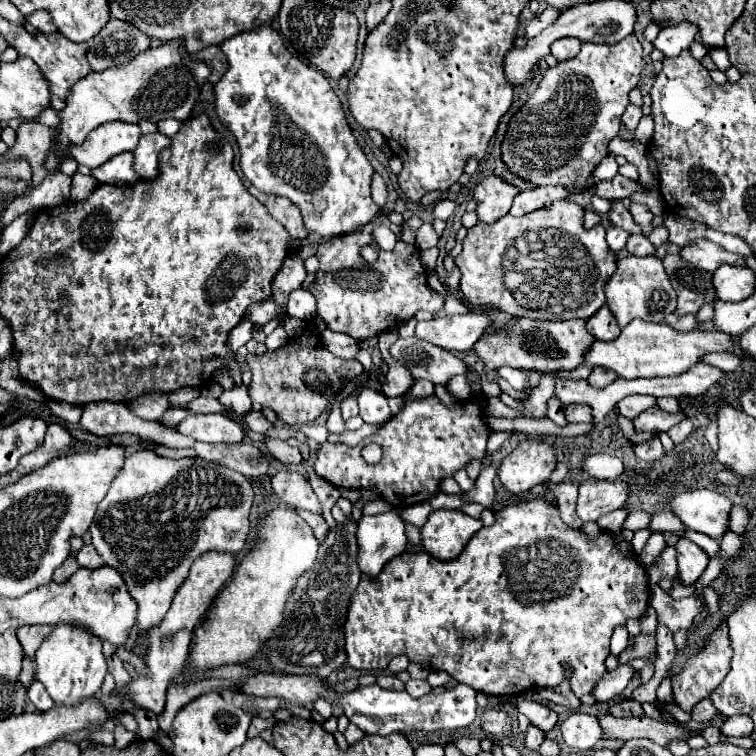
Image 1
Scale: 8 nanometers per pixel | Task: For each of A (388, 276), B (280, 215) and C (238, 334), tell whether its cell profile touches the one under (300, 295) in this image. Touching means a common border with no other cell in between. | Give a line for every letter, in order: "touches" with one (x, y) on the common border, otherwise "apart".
A: touches (315, 300)
B: apart
C: apart

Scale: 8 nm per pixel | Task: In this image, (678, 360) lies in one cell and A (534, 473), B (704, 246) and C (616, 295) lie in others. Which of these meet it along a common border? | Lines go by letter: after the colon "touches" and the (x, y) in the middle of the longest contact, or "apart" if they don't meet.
A: apart
B: apart
C: touches (643, 320)

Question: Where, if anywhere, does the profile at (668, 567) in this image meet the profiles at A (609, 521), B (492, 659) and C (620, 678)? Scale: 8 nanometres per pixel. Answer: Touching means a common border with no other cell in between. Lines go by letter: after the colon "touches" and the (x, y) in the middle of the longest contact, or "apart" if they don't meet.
A: apart
B: touches (647, 576)
C: apart

